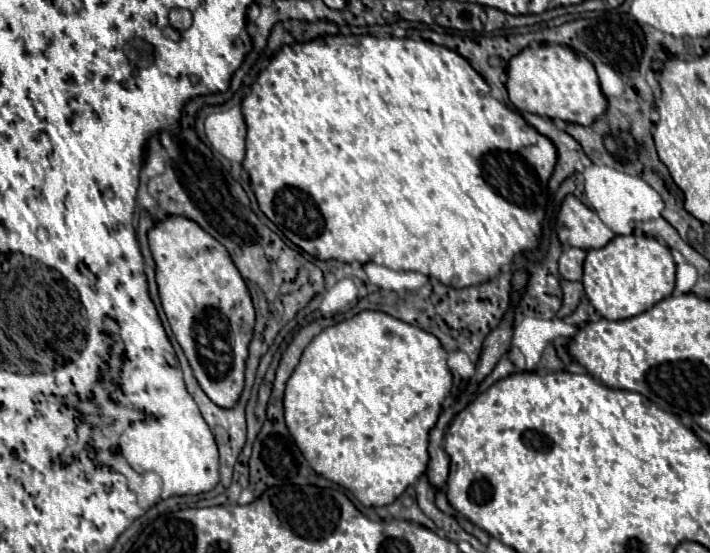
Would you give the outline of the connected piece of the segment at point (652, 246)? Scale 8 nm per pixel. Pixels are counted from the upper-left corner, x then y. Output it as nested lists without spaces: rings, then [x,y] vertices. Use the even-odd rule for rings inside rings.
[[[616,235],[606,247],[586,253],[582,283],[594,309],[602,317],[618,321],[634,317],[668,297],[674,291],[674,273],[676,263],[670,249],[656,239],[644,235]]]

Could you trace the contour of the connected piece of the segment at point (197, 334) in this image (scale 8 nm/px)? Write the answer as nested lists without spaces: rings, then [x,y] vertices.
[[[166,215],[148,231],[148,243],[156,263],[156,283],[164,313],[200,387],[216,405],[234,407],[244,387],[244,363],[248,357],[248,343],[254,333],[254,307],[244,279],[232,263],[226,247],[212,239],[212,235],[208,235],[198,223],[192,223],[192,219]]]

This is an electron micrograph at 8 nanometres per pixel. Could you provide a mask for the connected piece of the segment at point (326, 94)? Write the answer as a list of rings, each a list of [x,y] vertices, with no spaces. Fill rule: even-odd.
[[[328,35],[328,39],[322,37],[308,43],[284,45],[250,88],[250,95],[242,101],[242,115],[248,127],[246,157],[242,167],[250,175],[252,191],[262,213],[306,253],[324,261],[372,261],[394,271],[418,271],[442,281],[444,285],[462,289],[492,279],[502,263],[510,263],[514,255],[538,245],[548,199],[548,177],[556,165],[556,147],[550,139],[528,125],[518,111],[494,99],[488,83],[460,53],[436,43],[414,41],[408,37]]]

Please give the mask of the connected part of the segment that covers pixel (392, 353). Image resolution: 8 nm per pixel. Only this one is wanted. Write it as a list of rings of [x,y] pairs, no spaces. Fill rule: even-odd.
[[[360,311],[352,319],[344,319],[336,325],[332,325],[332,327],[326,327],[304,349],[304,353],[300,357],[300,363],[292,371],[292,375],[286,383],[286,391],[284,391],[286,427],[288,427],[290,435],[294,437],[298,449],[302,451],[302,455],[306,457],[306,461],[310,463],[310,467],[318,475],[346,487],[364,507],[390,505],[406,491],[408,485],[416,483],[418,477],[424,475],[424,471],[426,471],[426,465],[428,465],[428,459],[430,459],[428,457],[428,433],[436,425],[440,409],[442,409],[442,401],[450,395],[450,389],[452,389],[452,373],[450,373],[446,361],[448,361],[448,353],[434,335],[430,335],[430,333],[426,333],[426,331],[422,331],[422,329],[410,325],[410,323],[404,323],[396,317],[390,317],[388,313],[382,313],[382,311]]]

